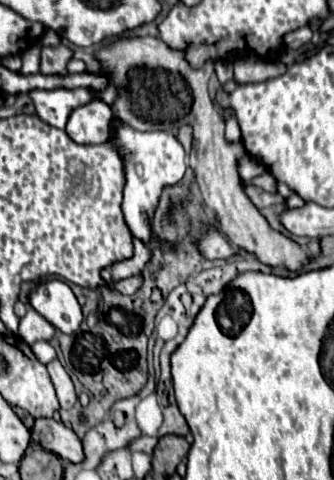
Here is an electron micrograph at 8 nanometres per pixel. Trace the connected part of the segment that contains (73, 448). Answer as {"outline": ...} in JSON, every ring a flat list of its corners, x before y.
{"outline":[[38,419,32,429,32,439,34,435,36,435,36,441,46,451,56,453,60,459,66,459,70,463,80,463,86,457,80,437,72,429,64,427,54,419]]}

